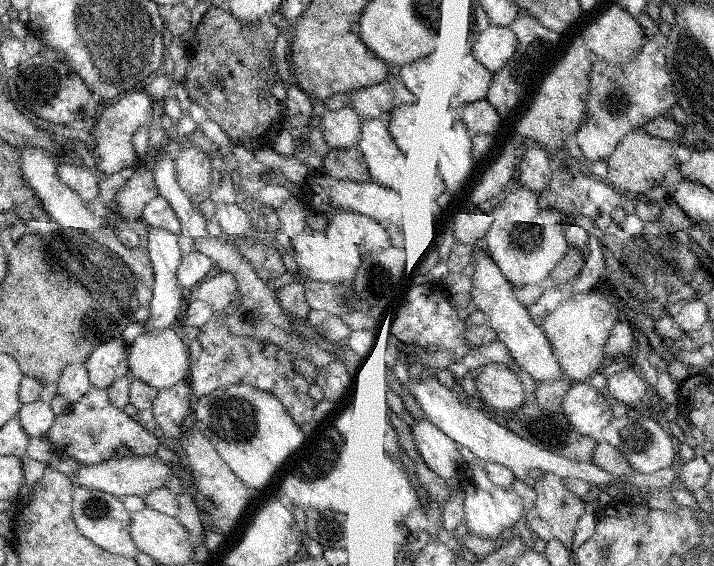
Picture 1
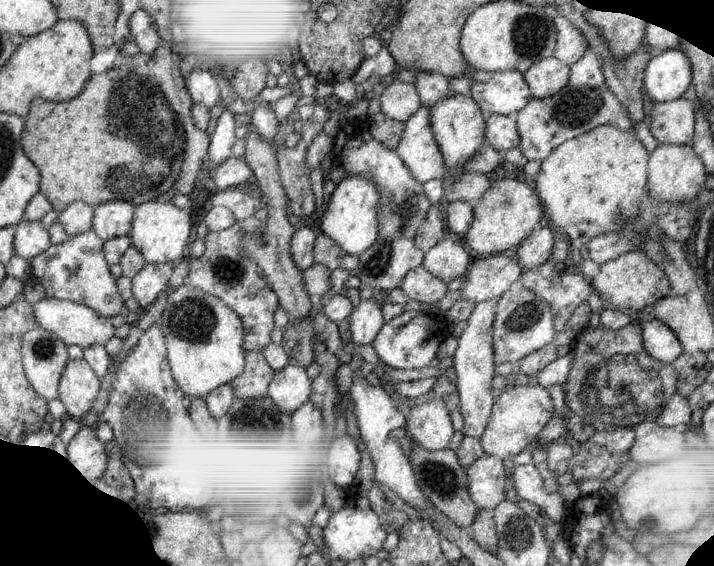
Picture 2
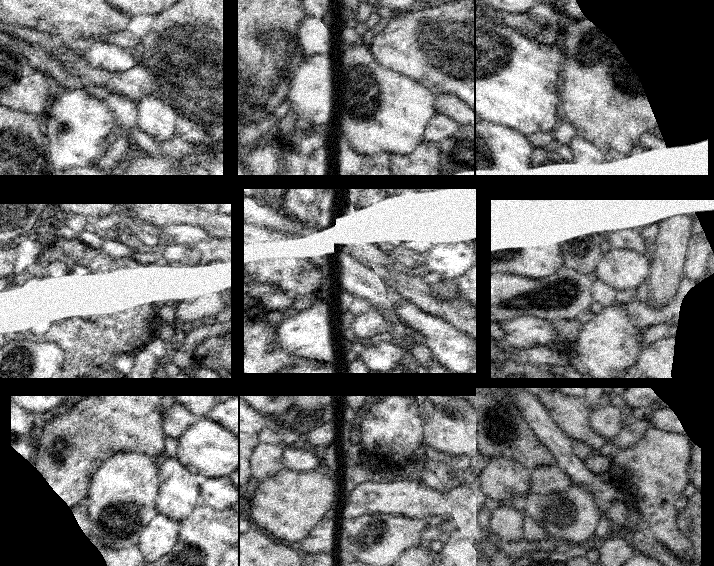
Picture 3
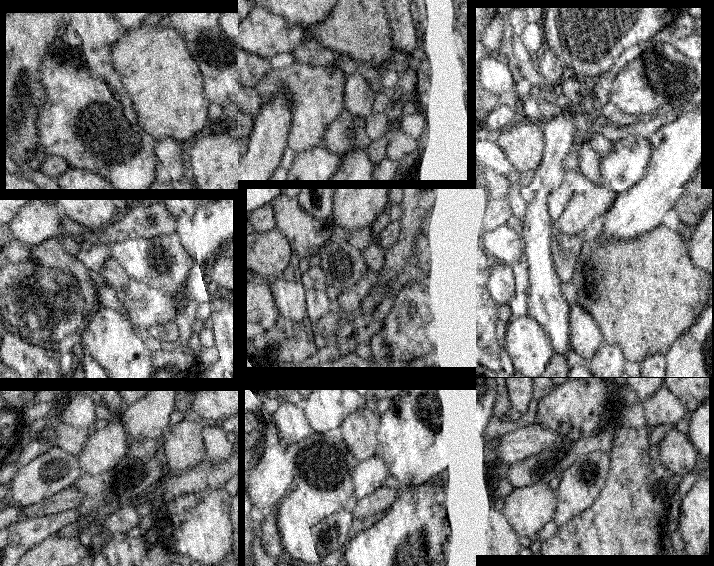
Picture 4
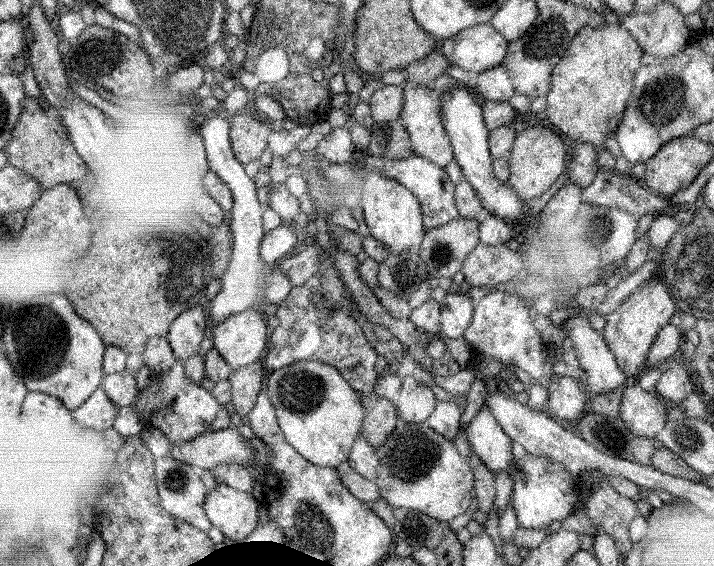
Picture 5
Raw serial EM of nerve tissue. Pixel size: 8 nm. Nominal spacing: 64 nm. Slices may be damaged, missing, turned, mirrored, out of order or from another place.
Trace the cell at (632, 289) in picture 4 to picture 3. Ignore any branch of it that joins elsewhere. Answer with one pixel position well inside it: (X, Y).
(217, 45)

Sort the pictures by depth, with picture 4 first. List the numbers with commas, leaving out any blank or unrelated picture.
4, 5, 1, 2, 3

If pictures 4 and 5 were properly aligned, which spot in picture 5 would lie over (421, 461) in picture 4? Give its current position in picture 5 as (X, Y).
(315, 444)

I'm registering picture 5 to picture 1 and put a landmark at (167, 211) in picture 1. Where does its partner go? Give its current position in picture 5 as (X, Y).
(219, 183)

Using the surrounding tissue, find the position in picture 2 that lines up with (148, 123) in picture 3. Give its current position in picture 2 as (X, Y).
(199, 74)

